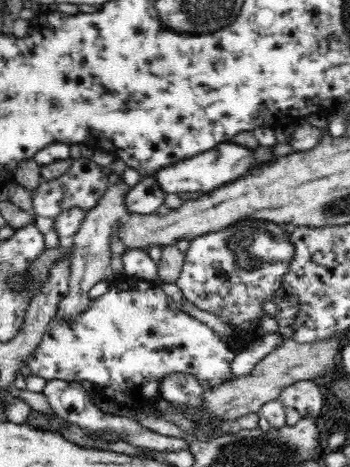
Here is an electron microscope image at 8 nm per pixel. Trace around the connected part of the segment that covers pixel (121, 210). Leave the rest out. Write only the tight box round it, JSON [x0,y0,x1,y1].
[57,180,130,320]

